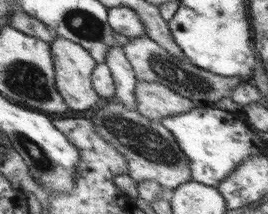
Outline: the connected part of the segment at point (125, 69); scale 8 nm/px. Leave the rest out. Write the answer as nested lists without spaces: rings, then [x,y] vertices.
[[[121,44],[113,45],[107,51],[107,59],[105,64],[111,70],[114,84],[116,85],[116,92],[114,99],[117,102],[123,103],[127,109],[131,111],[137,110],[137,100],[135,100],[135,73],[131,63],[127,59],[124,49]]]

